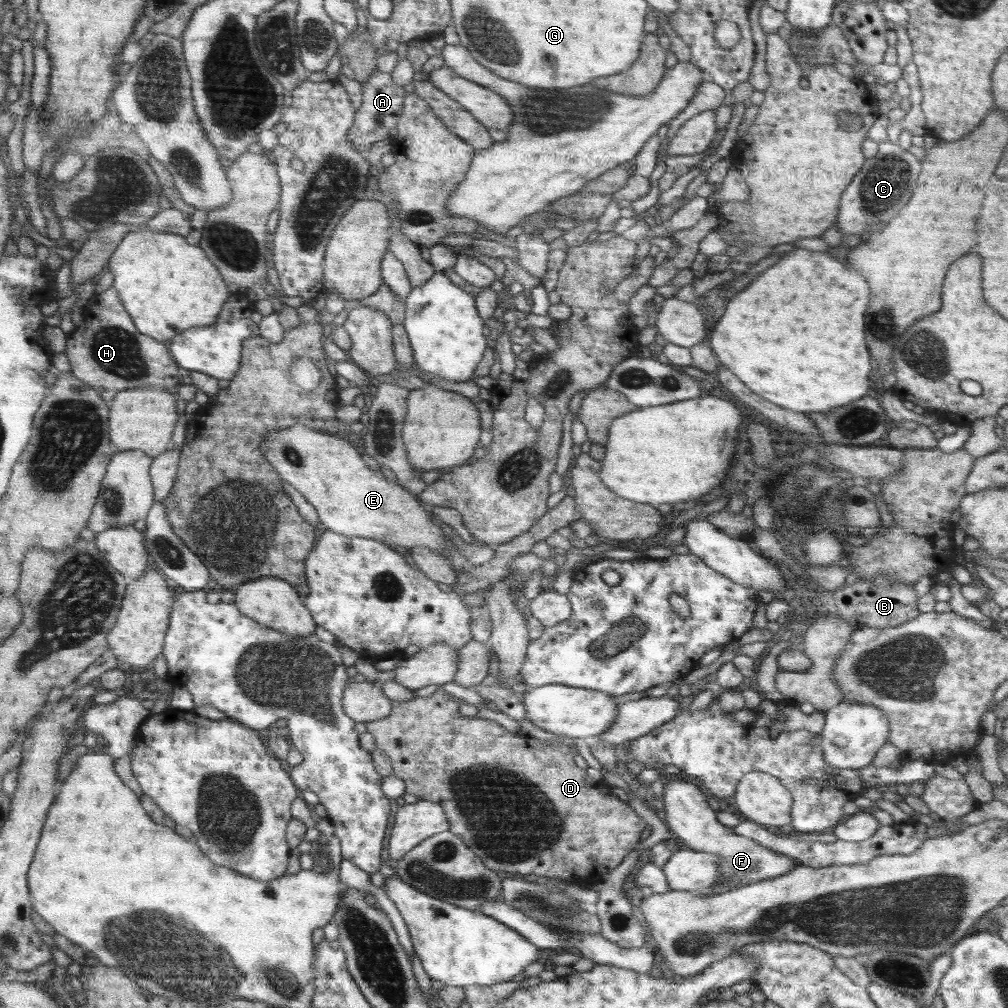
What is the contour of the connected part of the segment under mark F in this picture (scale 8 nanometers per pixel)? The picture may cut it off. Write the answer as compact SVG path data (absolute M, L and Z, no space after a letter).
M676 775L665 782L663 799L666 811L666 825L672 834L686 846L700 851L721 856L719 871L721 880L711 886L702 895L715 895L736 887L749 885L751 882L763 881L786 874L792 869L792 858L780 855L768 847L754 842L751 838L736 834L732 828L722 826L716 820L716 812L708 806L702 790L686 776Z

